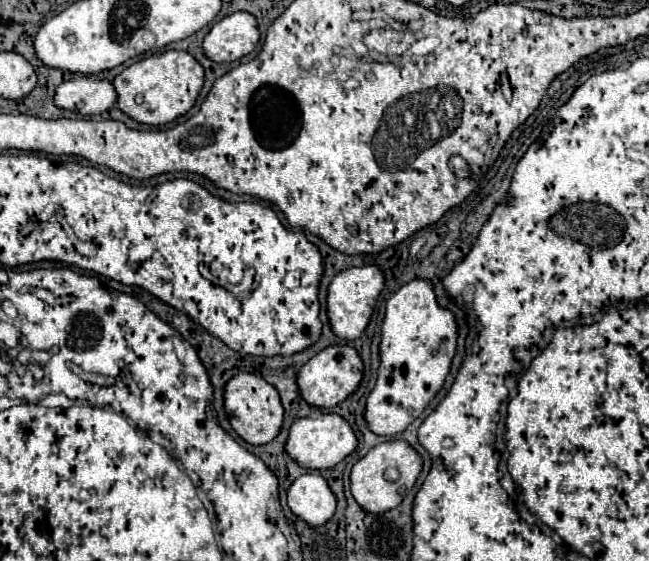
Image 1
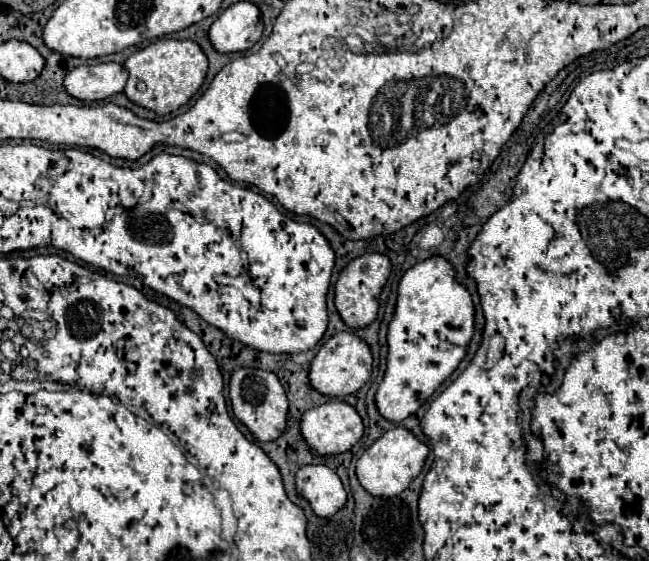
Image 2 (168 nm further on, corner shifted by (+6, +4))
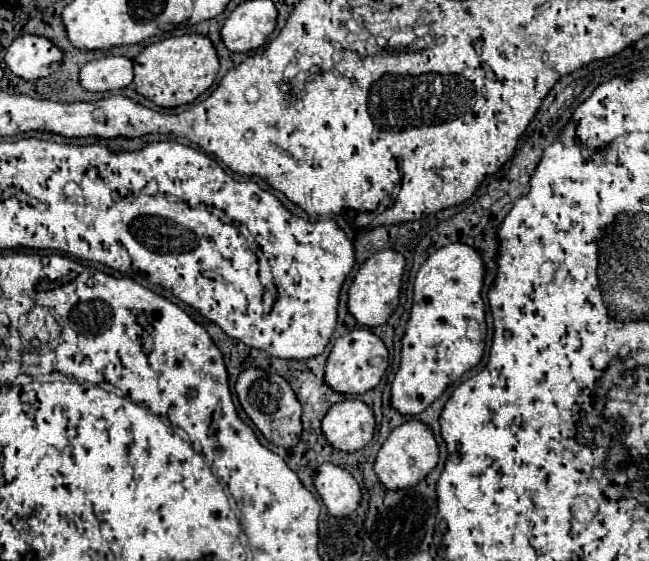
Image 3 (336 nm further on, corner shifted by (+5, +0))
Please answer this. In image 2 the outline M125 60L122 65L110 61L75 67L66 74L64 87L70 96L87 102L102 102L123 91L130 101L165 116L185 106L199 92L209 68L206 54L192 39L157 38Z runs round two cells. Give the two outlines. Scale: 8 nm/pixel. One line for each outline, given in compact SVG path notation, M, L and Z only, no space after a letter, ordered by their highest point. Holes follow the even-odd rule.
M157 38L125 60L123 64L129 76L124 94L130 101L162 116L176 112L199 92L209 68L206 54L192 39Z
M114 61L80 65L66 74L64 87L80 101L103 101L123 91L129 72Z

